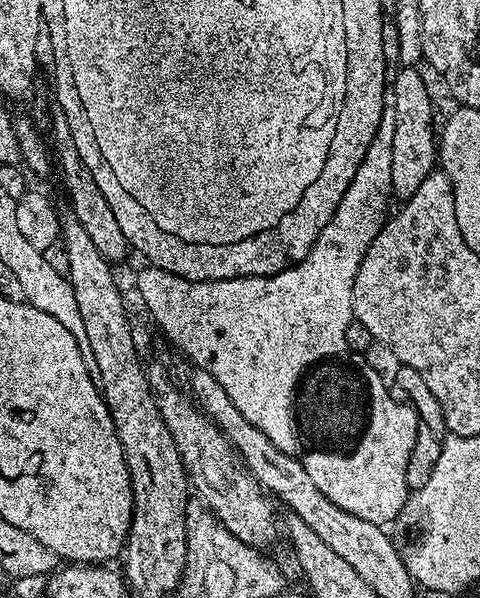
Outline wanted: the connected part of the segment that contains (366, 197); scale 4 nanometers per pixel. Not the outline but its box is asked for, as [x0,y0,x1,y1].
[174,94,396,458]

